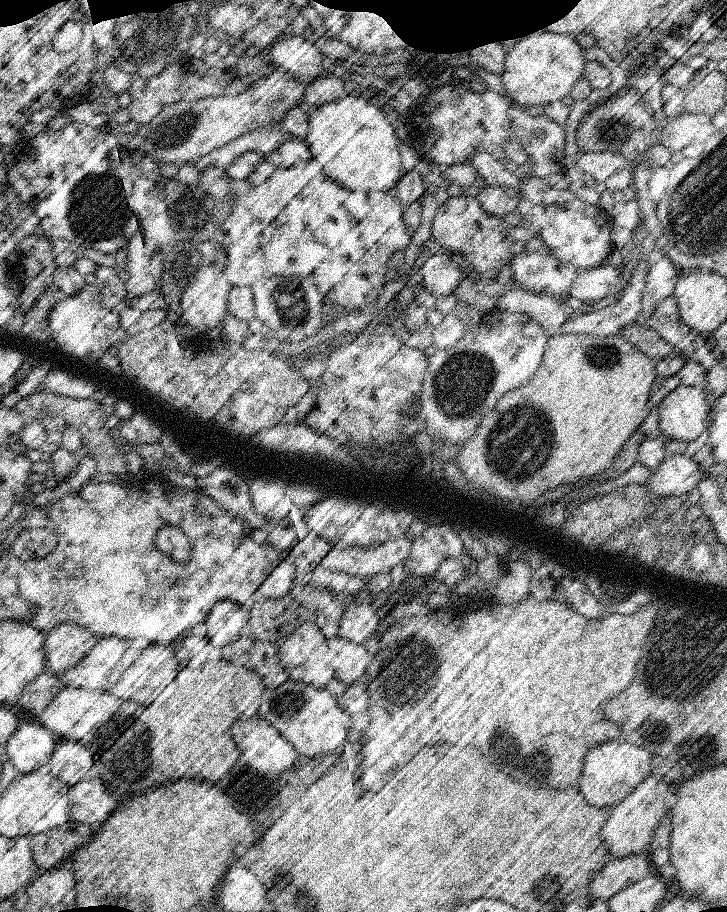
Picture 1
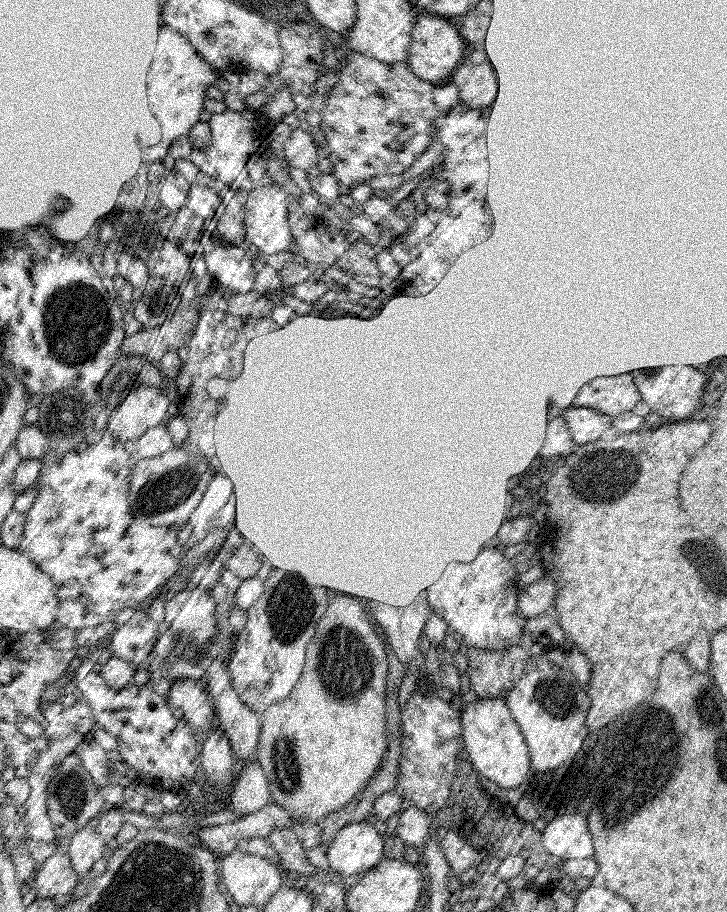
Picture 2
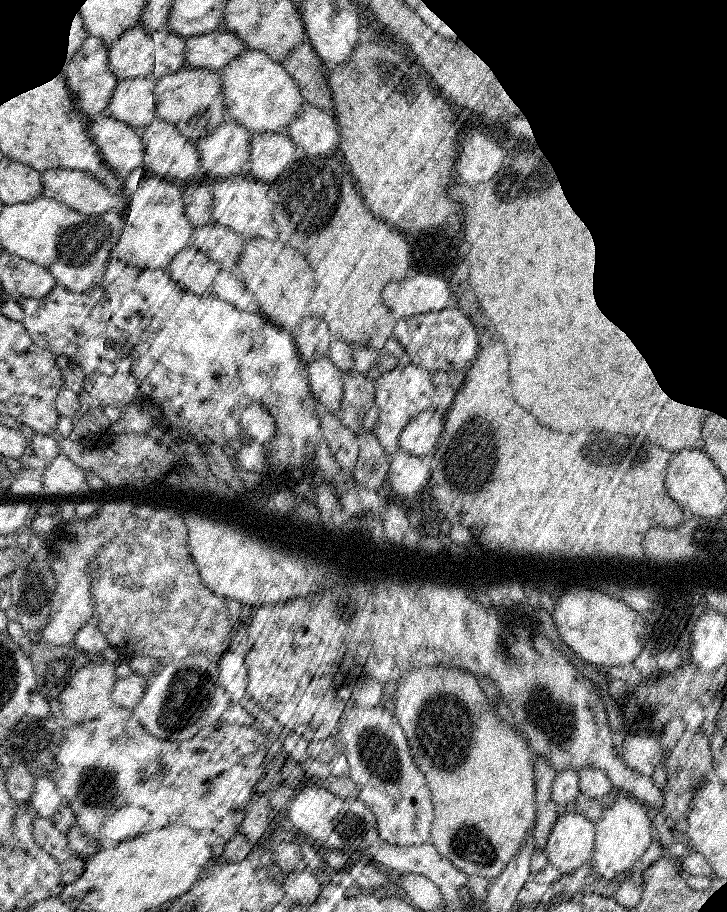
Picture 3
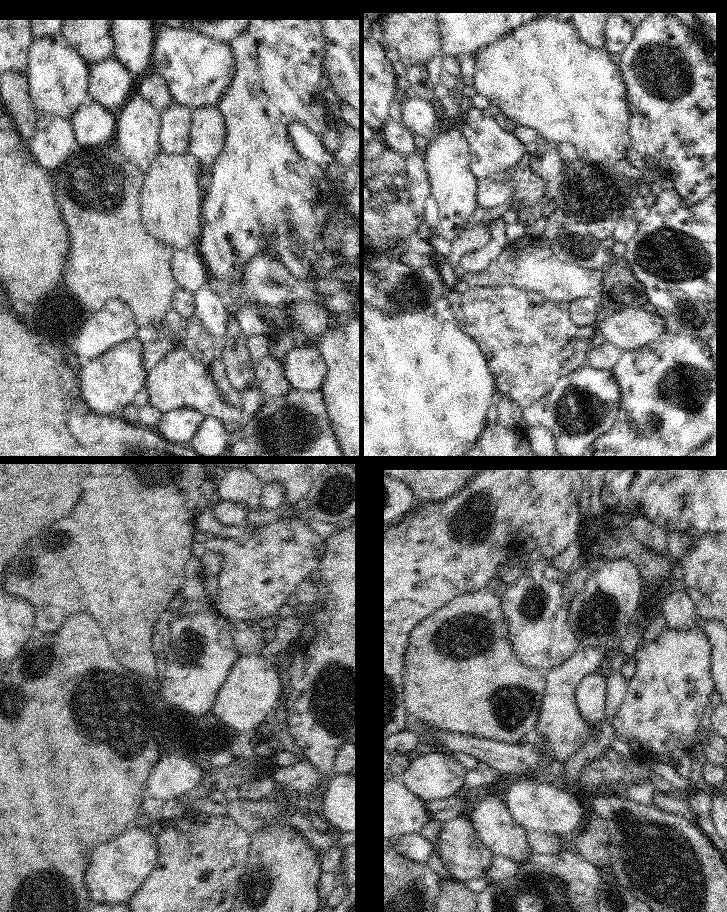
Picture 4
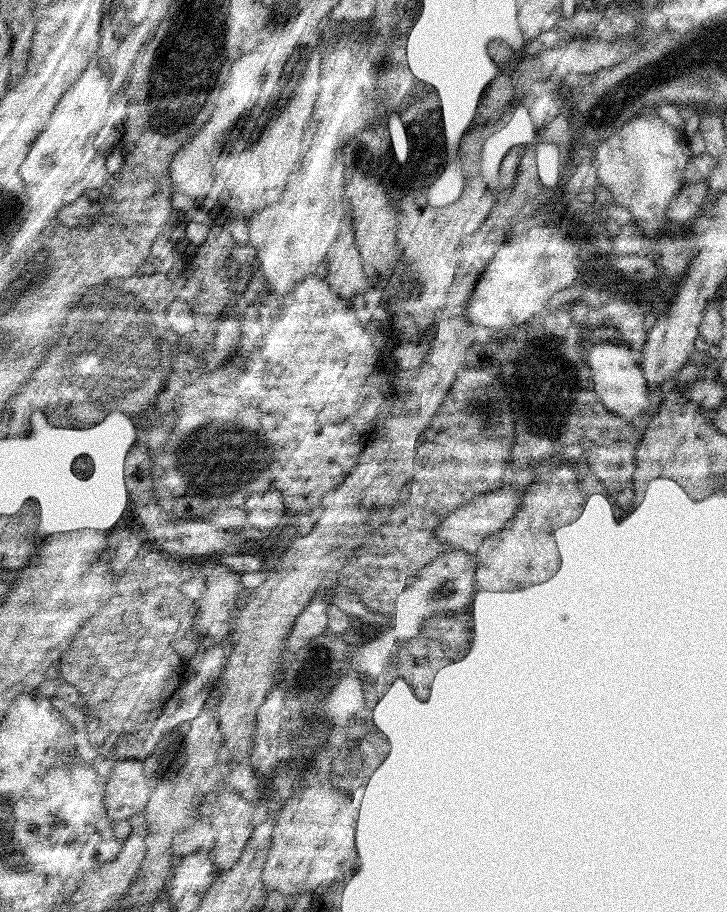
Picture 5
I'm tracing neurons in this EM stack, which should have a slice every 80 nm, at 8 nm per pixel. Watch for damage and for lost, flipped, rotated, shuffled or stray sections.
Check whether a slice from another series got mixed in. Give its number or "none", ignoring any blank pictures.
5

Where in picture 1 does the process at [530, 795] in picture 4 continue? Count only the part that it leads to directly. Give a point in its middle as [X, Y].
[704, 298]

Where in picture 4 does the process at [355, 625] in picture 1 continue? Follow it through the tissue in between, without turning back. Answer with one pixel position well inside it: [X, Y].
[210, 439]

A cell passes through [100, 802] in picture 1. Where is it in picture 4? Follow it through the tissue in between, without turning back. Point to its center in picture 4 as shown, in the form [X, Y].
[55, 139]

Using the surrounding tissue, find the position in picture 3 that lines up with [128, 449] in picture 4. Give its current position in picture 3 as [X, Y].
[479, 402]

